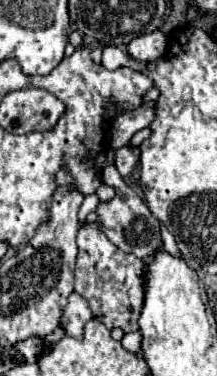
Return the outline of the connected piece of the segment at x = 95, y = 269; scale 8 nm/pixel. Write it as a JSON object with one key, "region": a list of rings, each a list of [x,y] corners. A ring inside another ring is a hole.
{"region":[[[87,224],[77,234],[77,266],[75,266],[75,290],[89,302],[93,318],[103,322],[109,330],[121,328],[123,332],[139,330],[137,318],[143,308],[143,260],[121,252],[97,224]]]}

